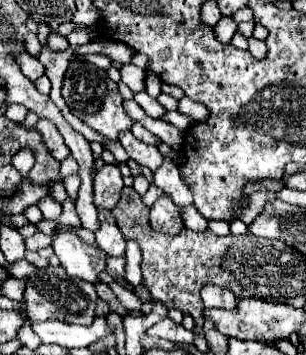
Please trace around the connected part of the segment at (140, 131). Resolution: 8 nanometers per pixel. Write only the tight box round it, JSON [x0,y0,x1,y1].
[131,122,161,146]

